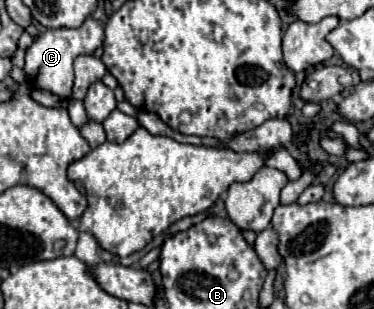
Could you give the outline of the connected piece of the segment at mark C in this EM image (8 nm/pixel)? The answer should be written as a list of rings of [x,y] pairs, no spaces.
[[[88,17],[80,27],[76,29],[48,29],[46,33],[38,35],[34,43],[26,49],[26,77],[28,83],[34,89],[50,91],[58,95],[60,99],[72,97],[72,85],[74,85],[74,59],[78,55],[92,55],[96,47],[100,47],[104,41],[104,23]]]

